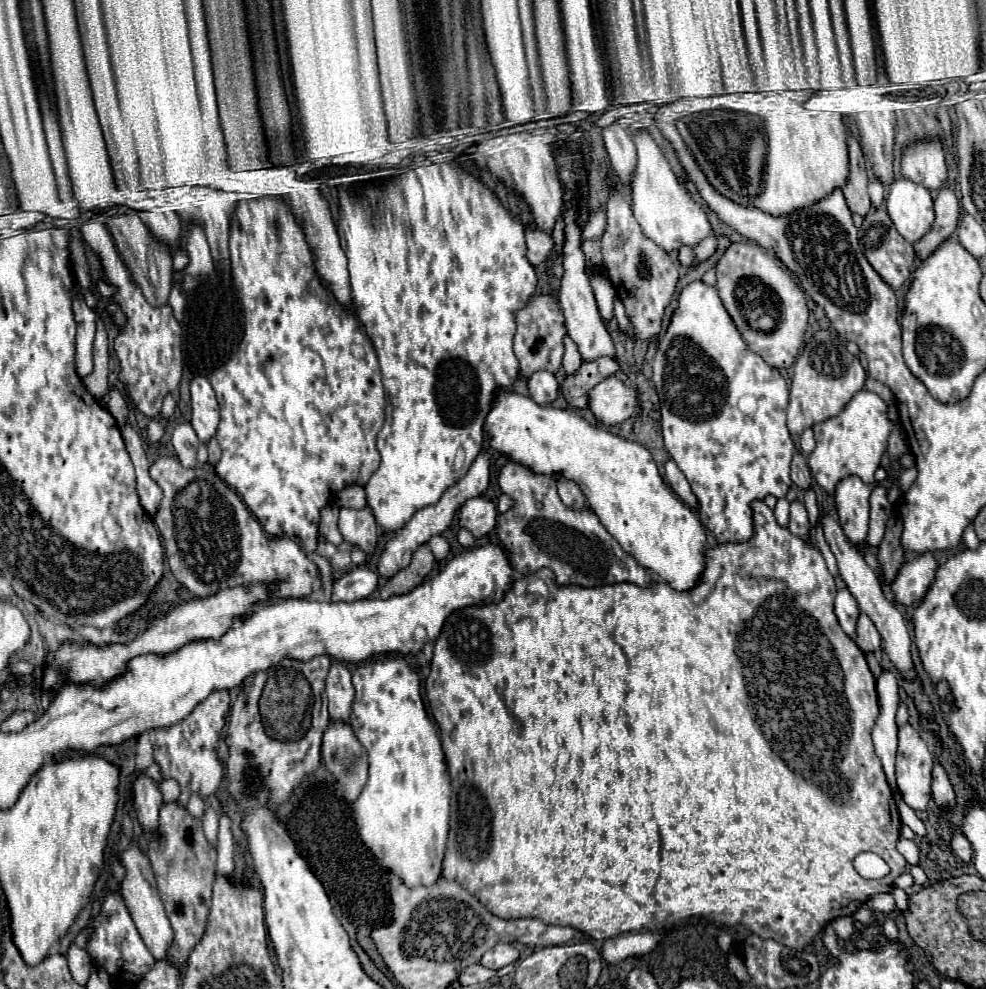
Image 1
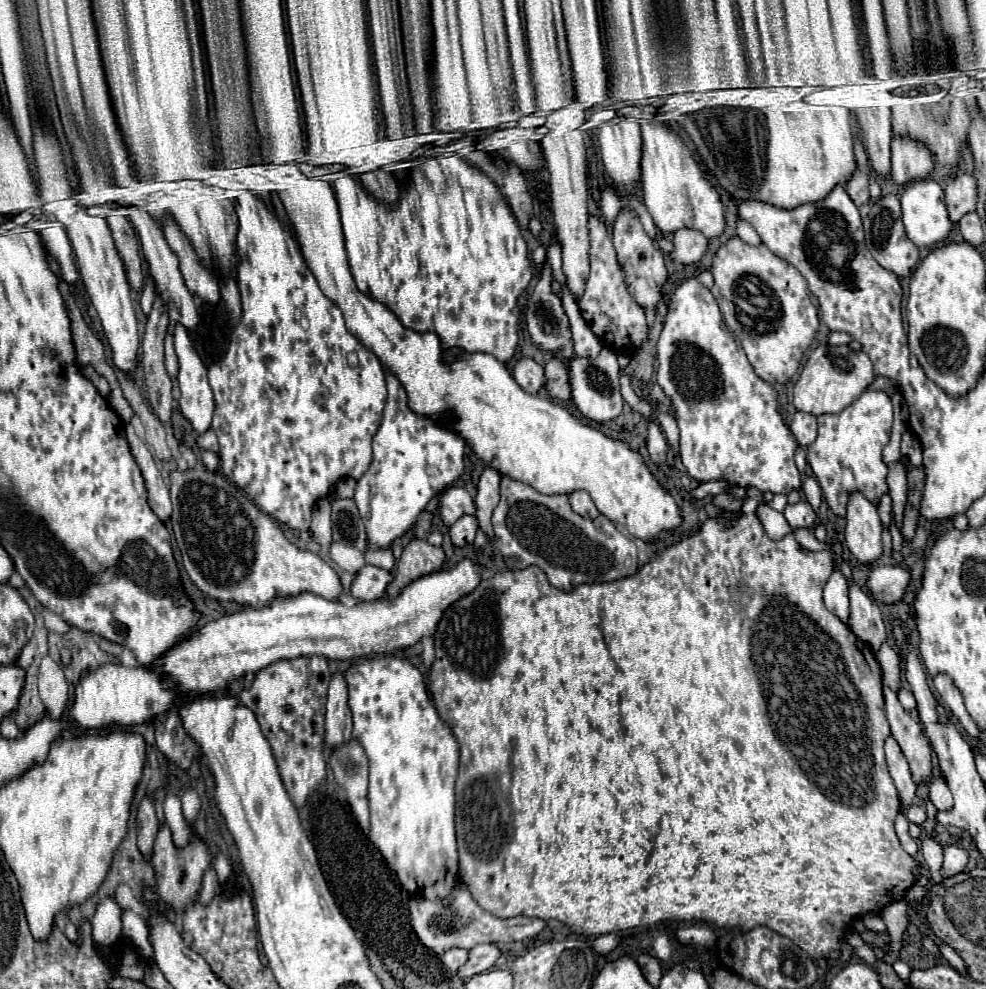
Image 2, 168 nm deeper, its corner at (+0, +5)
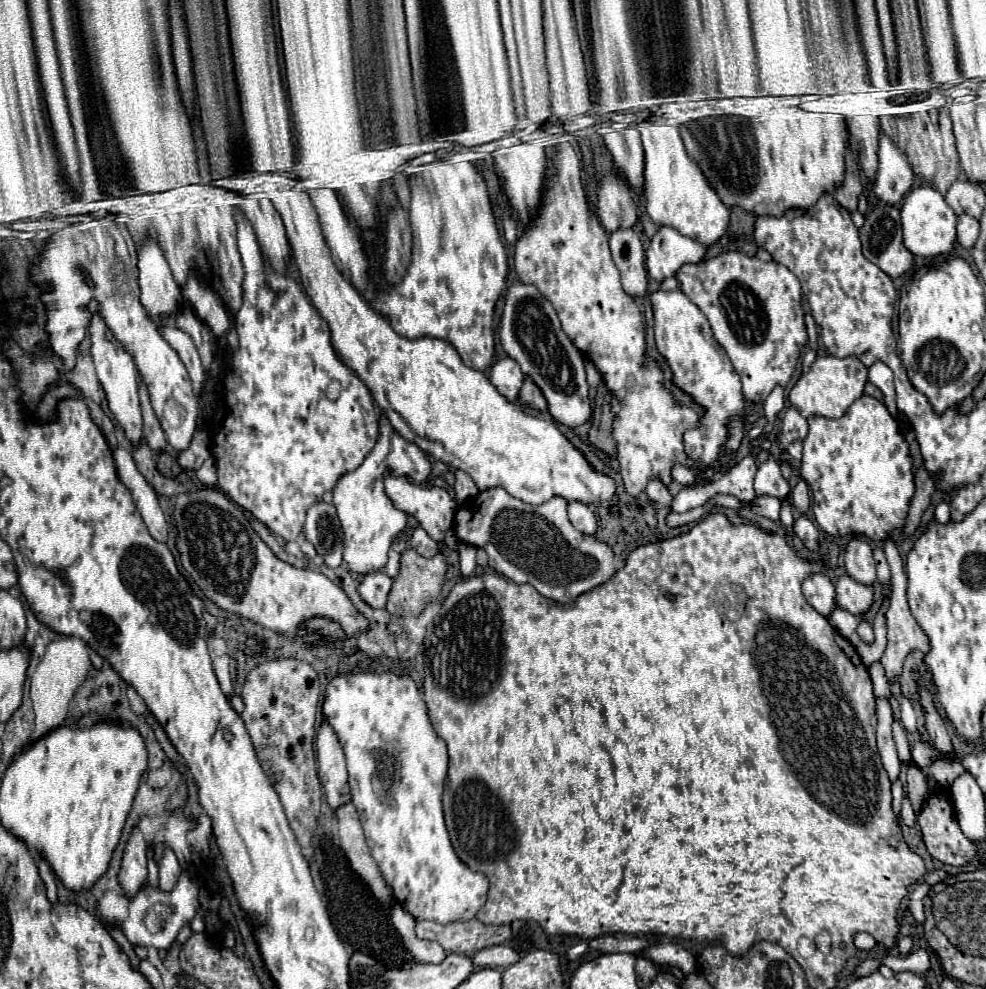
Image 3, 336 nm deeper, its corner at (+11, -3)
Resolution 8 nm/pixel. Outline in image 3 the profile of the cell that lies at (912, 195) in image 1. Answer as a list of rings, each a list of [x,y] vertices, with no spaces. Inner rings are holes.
[[[919,186],[911,190],[905,196],[901,206],[901,222],[903,222],[903,242],[911,254],[933,258],[933,256],[949,254],[953,250],[953,244],[957,238],[957,232],[955,232],[957,216],[935,188]]]

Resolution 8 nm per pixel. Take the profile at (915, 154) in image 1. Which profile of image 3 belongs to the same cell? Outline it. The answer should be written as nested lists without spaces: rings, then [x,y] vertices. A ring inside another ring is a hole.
[[[879,138],[879,170],[873,182],[873,192],[887,204],[899,204],[913,184],[913,172],[907,156],[887,138]]]

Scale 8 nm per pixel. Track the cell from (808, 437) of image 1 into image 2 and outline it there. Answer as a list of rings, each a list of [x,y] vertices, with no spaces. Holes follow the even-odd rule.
[[[796,412],[794,420],[790,424],[790,430],[792,430],[792,434],[796,436],[796,440],[802,448],[810,446],[816,440],[816,416]]]

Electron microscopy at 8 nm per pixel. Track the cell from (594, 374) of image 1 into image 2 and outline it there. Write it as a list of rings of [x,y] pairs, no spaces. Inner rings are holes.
[[[552,358],[546,364],[546,390],[552,398],[560,400],[570,400],[572,398],[572,388],[570,388],[570,368],[566,360],[562,358]]]

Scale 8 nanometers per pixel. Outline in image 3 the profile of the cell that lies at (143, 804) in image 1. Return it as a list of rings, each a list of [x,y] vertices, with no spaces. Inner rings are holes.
[[[133,828],[129,836],[117,878],[127,898],[133,898],[147,882],[147,844],[139,828]]]

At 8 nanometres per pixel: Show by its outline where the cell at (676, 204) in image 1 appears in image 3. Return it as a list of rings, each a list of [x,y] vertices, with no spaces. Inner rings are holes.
[[[639,122],[637,130],[641,132],[645,146],[645,198],[651,220],[657,226],[677,228],[683,236],[689,236],[705,246],[717,242],[727,230],[729,208],[723,206],[699,164],[687,154],[679,126]]]

